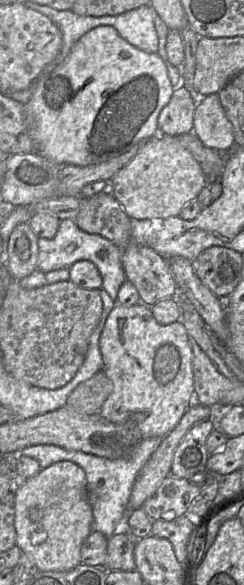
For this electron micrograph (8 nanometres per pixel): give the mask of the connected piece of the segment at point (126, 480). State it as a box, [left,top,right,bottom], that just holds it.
[20,437,163,538]

